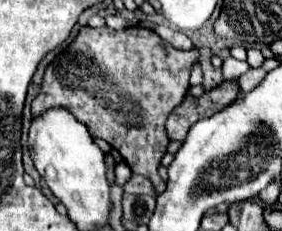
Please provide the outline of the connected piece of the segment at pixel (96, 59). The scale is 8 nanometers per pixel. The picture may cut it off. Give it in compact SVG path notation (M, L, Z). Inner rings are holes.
M82 26L76 40L54 60L44 72L42 90L32 102L32 114L38 116L50 106L62 106L70 110L80 122L84 122L94 138L106 140L112 148L120 152L124 162L134 174L142 174L148 178L156 190L162 194L166 182L158 176L160 158L166 154L168 136L164 130L168 114L186 98L188 92L188 78L192 64L198 62L198 52L182 52L176 50L172 44L164 42L154 30L130 26L126 30L110 30L104 28L90 28Z

